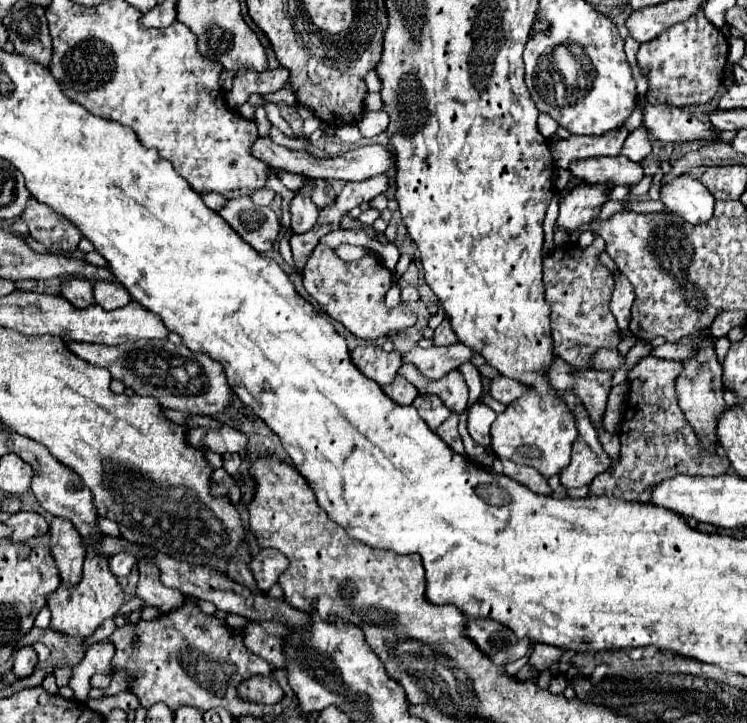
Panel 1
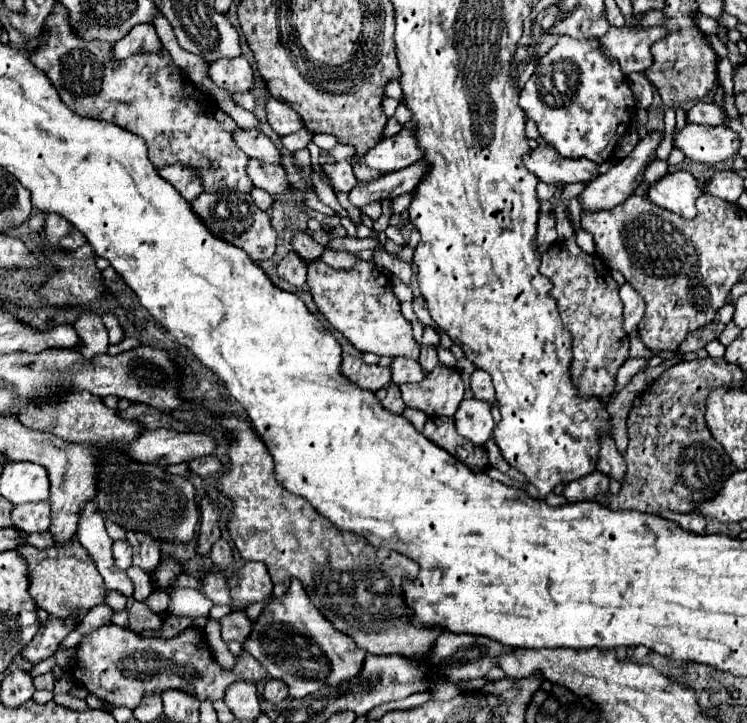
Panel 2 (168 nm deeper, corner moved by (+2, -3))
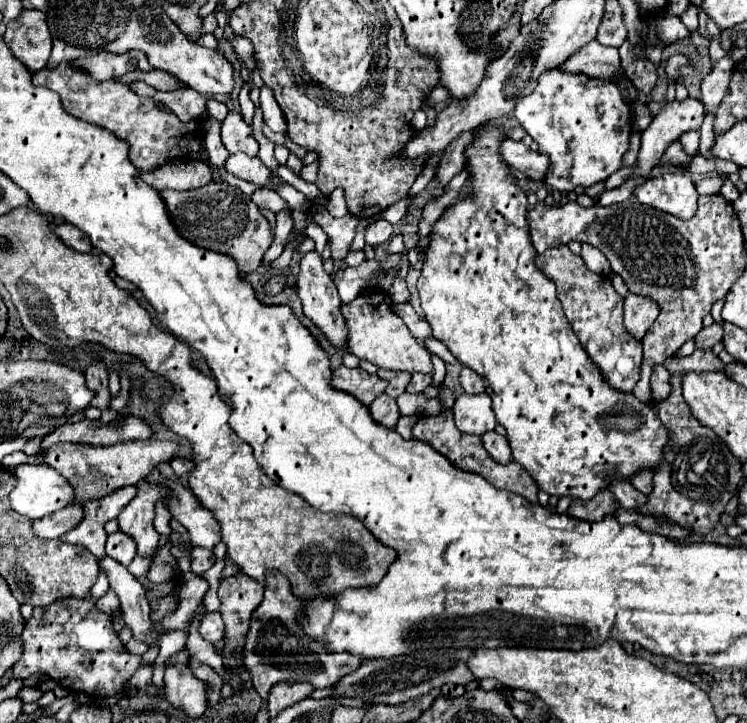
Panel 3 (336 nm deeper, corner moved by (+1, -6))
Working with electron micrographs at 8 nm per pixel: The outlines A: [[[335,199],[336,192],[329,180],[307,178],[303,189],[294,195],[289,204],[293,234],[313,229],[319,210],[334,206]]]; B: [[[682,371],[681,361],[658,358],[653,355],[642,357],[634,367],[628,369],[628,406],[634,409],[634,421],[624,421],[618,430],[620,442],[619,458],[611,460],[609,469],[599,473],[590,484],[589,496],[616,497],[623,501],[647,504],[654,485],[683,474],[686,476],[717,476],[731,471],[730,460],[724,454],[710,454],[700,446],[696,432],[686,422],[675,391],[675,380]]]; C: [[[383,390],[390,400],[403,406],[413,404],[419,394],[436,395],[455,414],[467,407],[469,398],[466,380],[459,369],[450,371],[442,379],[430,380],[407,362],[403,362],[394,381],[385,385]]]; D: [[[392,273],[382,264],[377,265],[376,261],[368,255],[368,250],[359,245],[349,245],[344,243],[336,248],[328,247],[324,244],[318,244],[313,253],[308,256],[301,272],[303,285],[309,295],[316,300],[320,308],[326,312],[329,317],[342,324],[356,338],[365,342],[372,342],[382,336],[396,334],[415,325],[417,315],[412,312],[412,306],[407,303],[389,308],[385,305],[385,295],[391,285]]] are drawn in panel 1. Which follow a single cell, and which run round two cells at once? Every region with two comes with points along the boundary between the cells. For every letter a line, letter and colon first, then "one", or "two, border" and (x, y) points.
A: two, border (316, 179), (310, 199), (319, 209)
B: one
C: two, border (398, 374), (401, 374), (419, 393)
D: two, border (333, 249), (338, 256), (346, 261), (358, 260), (367, 254)

